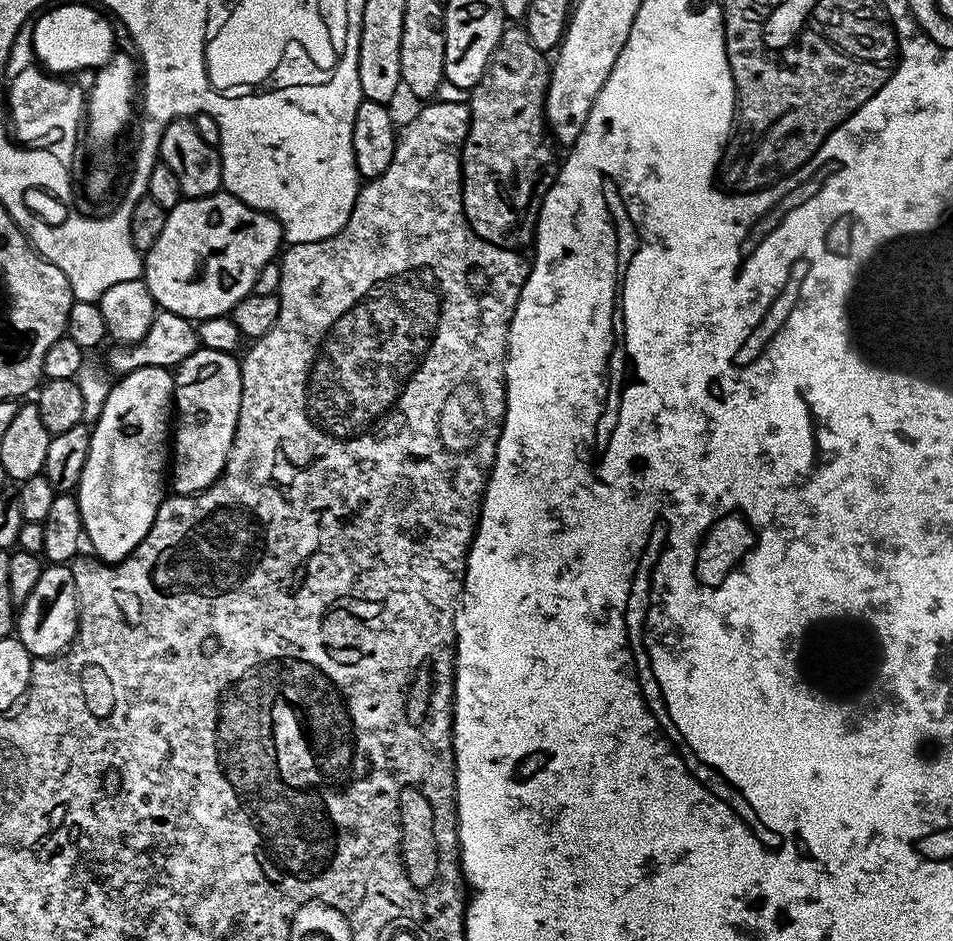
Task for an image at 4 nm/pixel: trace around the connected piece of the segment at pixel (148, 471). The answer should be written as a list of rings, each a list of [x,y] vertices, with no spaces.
[[[124,378],[113,383],[110,394],[106,398],[106,406],[102,406],[102,414],[95,420],[92,428],[92,441],[90,442],[90,454],[86,458],[86,466],[82,470],[82,478],[78,485],[78,499],[80,503],[81,522],[83,535],[92,543],[92,548],[97,557],[106,564],[116,564],[119,560],[126,559],[146,538],[150,526],[156,517],[156,511],[161,500],[166,496],[166,473],[170,468],[170,425],[174,420],[174,384],[168,380],[140,380],[144,378]]]

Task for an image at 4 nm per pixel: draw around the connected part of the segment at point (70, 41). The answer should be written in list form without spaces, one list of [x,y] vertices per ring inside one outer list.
[[[72,6],[72,8],[56,10],[50,16],[44,16],[44,20],[40,24],[34,24],[36,18],[32,12],[30,12],[30,16],[25,14],[22,18],[26,24],[30,24],[30,28],[38,28],[34,46],[38,46],[38,52],[52,68],[78,68],[78,70],[56,70],[56,74],[72,76],[72,74],[98,72],[86,64],[102,62],[110,52],[110,30],[108,30],[106,22],[86,8]]]

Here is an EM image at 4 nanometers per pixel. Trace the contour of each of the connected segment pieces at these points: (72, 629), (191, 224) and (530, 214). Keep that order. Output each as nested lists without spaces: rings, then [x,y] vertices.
[[[49,563],[34,585],[34,590],[30,592],[30,598],[19,607],[14,632],[33,658],[58,656],[76,637],[77,619],[76,587],[72,569],[67,563]]]
[[[221,190],[212,196],[193,200],[185,198],[178,206],[168,209],[166,226],[162,226],[158,242],[154,242],[143,257],[142,279],[163,311],[184,316],[193,322],[227,316],[235,304],[250,295],[258,274],[262,274],[262,266],[277,259],[283,240],[284,231],[275,216],[246,206],[246,202],[231,196],[229,192]]]
[[[505,27],[502,38],[490,58],[488,69],[484,71],[475,88],[471,89],[472,100],[467,101],[468,109],[472,113],[468,137],[460,155],[464,213],[475,235],[481,236],[487,244],[507,250],[524,250],[527,244],[529,247],[533,243],[540,207],[550,186],[556,181],[557,149],[550,143],[544,118],[544,99],[548,93],[550,75],[548,59],[545,53],[536,49],[534,42],[530,42],[527,27]]]

